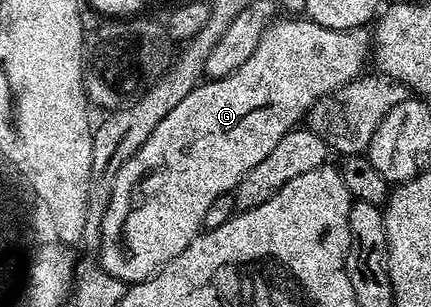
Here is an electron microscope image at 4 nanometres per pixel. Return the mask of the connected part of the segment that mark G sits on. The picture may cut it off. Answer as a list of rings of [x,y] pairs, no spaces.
[[[290,16],[287,18],[290,18],[287,22],[275,21],[267,29],[261,40],[256,44],[256,52],[252,52],[252,56],[248,56],[248,60],[244,60],[244,64],[240,64],[238,70],[233,70],[223,78],[203,81],[195,87],[190,95],[184,97],[180,104],[176,105],[176,108],[172,108],[172,112],[168,112],[168,116],[164,116],[164,120],[153,123],[150,134],[142,143],[142,147],[136,153],[129,155],[119,165],[112,179],[114,187],[109,187],[108,190],[108,205],[105,214],[102,215],[102,225],[100,227],[100,255],[102,254],[100,264],[113,278],[119,278],[121,282],[133,284],[145,282],[146,279],[154,277],[167,262],[173,260],[178,253],[184,252],[190,242],[199,235],[203,229],[204,212],[208,212],[209,206],[220,196],[237,190],[244,175],[252,172],[252,168],[256,168],[256,164],[260,164],[260,160],[264,160],[264,156],[268,156],[268,152],[272,152],[272,148],[276,148],[276,144],[280,139],[301,123],[298,121],[301,120],[302,113],[309,106],[316,105],[322,97],[323,101],[334,91],[341,90],[347,82],[355,81],[363,73],[364,67],[362,65],[365,64],[366,58],[368,62],[368,34],[365,29],[329,30],[320,24],[311,22],[305,16]]]

